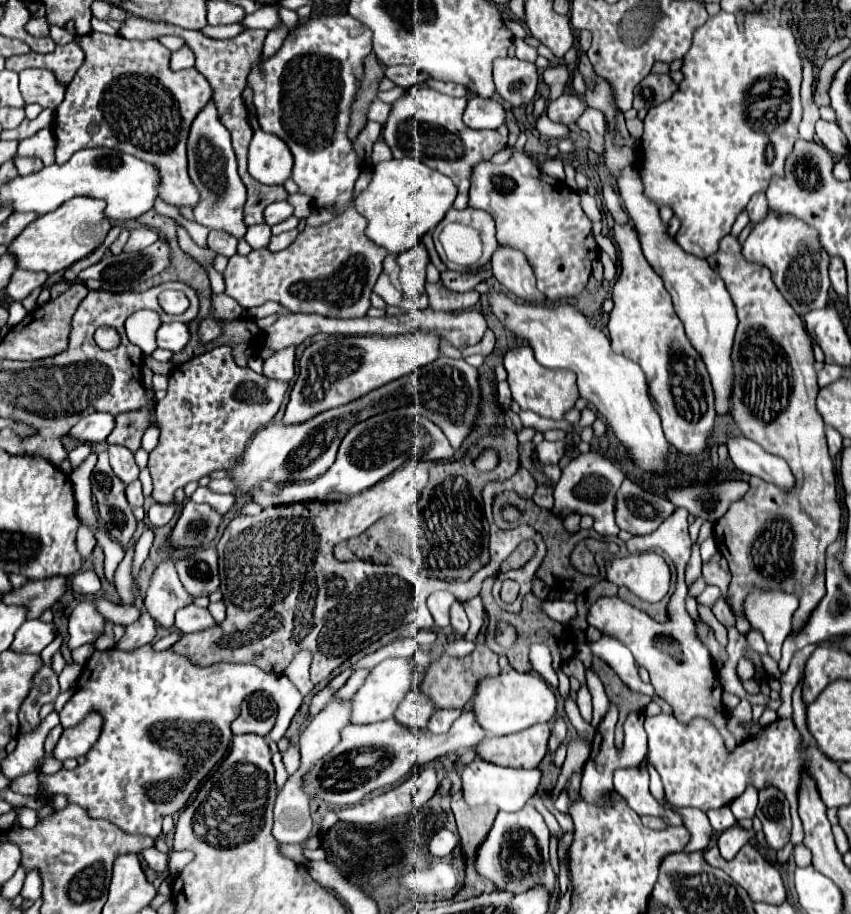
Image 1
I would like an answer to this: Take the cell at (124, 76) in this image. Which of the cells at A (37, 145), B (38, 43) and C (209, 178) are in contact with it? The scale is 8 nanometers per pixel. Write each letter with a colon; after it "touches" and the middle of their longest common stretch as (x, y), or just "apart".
A: touches (56, 143)
B: touches (52, 39)
C: touches (186, 156)

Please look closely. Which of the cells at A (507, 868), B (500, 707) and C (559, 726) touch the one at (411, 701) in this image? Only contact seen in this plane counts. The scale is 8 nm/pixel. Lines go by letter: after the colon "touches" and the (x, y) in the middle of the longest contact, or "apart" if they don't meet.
A: apart
B: apart
C: apart

